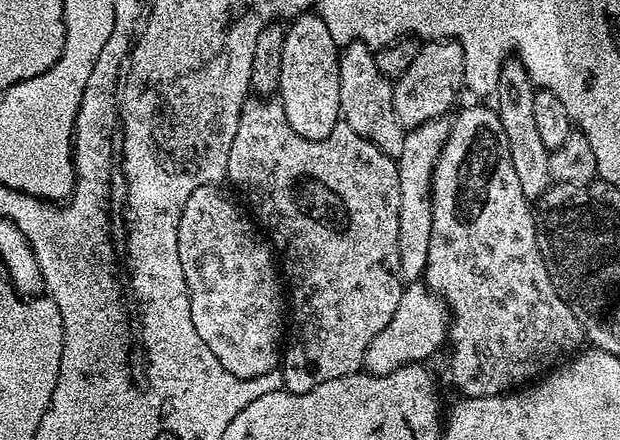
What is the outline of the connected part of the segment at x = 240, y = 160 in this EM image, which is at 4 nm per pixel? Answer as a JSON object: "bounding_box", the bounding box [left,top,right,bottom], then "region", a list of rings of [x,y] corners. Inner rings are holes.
{"bounding_box":[226,97,406,395],"region":[[[249,97],[245,99],[244,108],[238,117],[238,133],[234,133],[234,145],[230,145],[230,161],[228,162],[226,179],[248,198],[255,222],[266,232],[267,238],[282,264],[282,275],[286,280],[286,295],[290,300],[290,330],[287,332],[286,342],[282,347],[283,390],[301,395],[326,381],[334,381],[347,375],[357,374],[364,366],[364,355],[368,352],[370,341],[374,341],[374,337],[378,337],[378,333],[382,333],[382,329],[386,329],[390,317],[394,317],[394,309],[398,309],[398,301],[402,301],[402,293],[406,286],[404,280],[400,278],[400,261],[398,259],[400,190],[398,189],[396,159],[382,153],[382,149],[378,149],[378,145],[366,141],[366,137],[358,137],[358,133],[354,133],[354,129],[350,129],[350,125],[346,125],[343,121],[334,125],[330,137],[325,139],[302,138],[298,133],[294,133],[294,129],[290,129],[290,121],[286,121],[286,109],[280,103],[279,98]]]}

